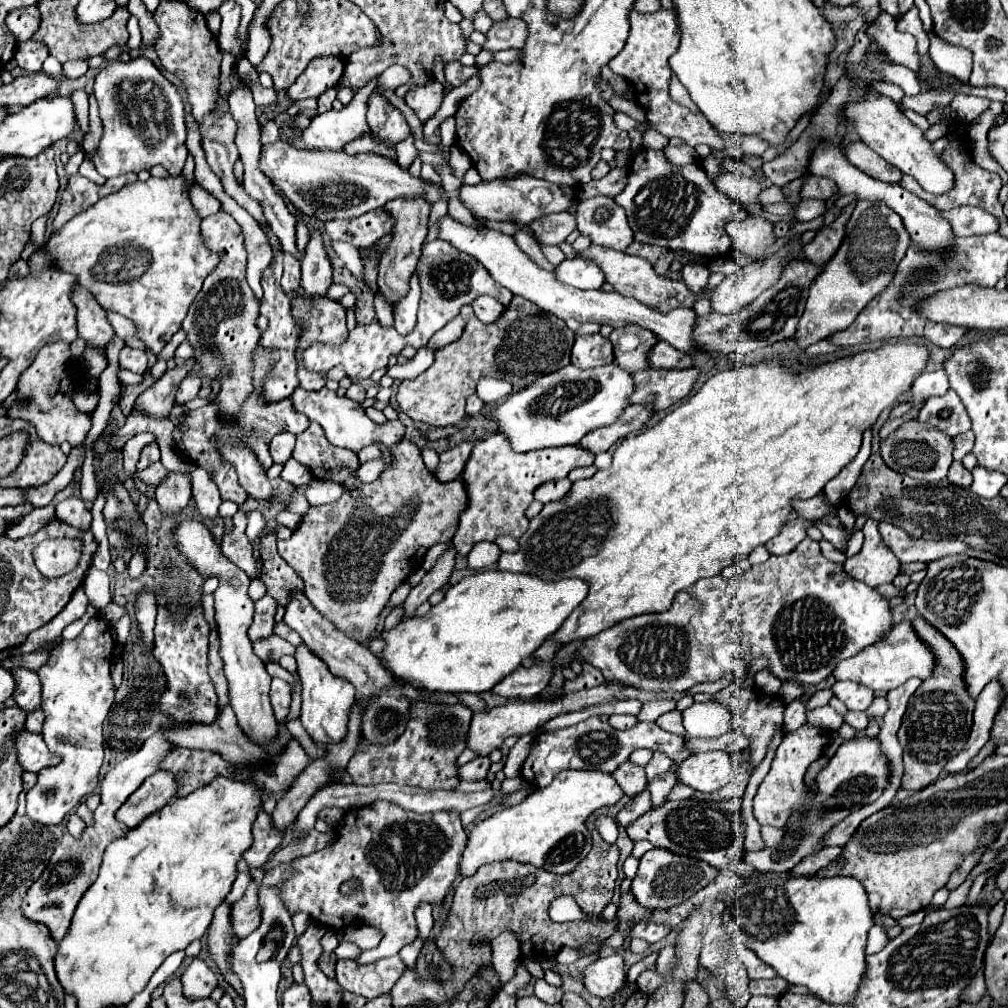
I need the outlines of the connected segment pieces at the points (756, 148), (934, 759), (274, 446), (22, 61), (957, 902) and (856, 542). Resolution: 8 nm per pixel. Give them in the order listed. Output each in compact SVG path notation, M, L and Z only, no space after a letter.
M747 135L747 137L743 137L741 149L743 149L745 157L759 157L767 149L767 143L755 135Z
M915 617L911 623L915 631L919 631L919 639L923 639L923 643L929 643L935 655L935 671L911 695L899 729L899 743L903 747L903 763L905 763L905 775L901 787L907 791L921 791L927 785L931 785L941 775L945 763L963 749L973 725L975 701L969 697L965 689L963 683L965 667L957 649L933 625L929 625L921 617Z
M291 433L275 435L275 439L271 441L271 447L269 447L273 463L285 463L291 457L293 447L295 447L295 435L291 435Z
M23 41L23 43L17 43L17 49L15 49L15 59L17 59L17 65L27 71L27 73L37 73L41 71L41 63L47 59L47 47L39 41Z
M973 875L967 877L967 881L963 885L959 885L955 891L949 893L949 899L945 903L945 909L955 909L955 907L961 907L967 903L967 895L969 895L969 889L973 885Z
M855 531L855 533L853 533L853 537L851 537L851 539L849 539L849 543L847 543L845 557L849 559L849 557L857 555L857 553L859 553L859 549L861 549L861 545L863 545L863 533L861 533L861 531Z

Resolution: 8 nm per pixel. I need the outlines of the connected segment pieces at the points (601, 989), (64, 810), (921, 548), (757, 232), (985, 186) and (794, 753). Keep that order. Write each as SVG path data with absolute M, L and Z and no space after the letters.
M619 955L593 961L581 973L585 989L595 997L611 997L625 983L625 964Z
M91 617L81 635L57 645L37 671L43 685L43 739L51 753L61 757L59 765L39 771L37 785L27 791L27 817L37 823L59 825L99 783L103 763L101 729L115 699L111 683L113 647L115 641L105 619Z
M879 523L879 535L891 551L895 551L895 557L899 557L901 563L931 563L935 559L953 555L953 553L965 553L969 547L957 539L943 539L943 541L927 541L927 539L911 539L901 527L895 527L891 523Z
M759 215L727 223L727 233L739 253L747 257L761 255L773 243L773 225Z
M953 141L953 143L949 143L949 147L943 151L943 155L941 155L945 161L947 161L947 165L953 169L953 173L955 173L955 187L949 191L949 193L945 193L945 195L931 195L931 193L927 193L927 191L923 191L921 187L919 187L919 183L913 179L913 177L909 177L909 175L903 175L903 181L901 181L901 187L905 187L907 191L911 191L913 195L917 195L917 197L921 197L923 201L927 201L929 205L933 205L935 209L953 209L953 207L959 207L959 205L973 205L973 207L983 207L983 209L987 209L987 211L991 211L993 215L999 215L999 219L1005 219L1003 217L1003 205L999 203L999 199L997 199L997 195L999 195L999 189L1001 189L1001 177L997 175L997 173L991 173L991 171L985 171L985 169L981 169L981 167L977 167L977 163L969 157L969 153L967 153L967 143L961 143L961 141Z
M803 725L795 733L789 733L783 737L783 741L775 753L771 771L759 785L753 800L753 814L759 821L759 825L771 825L771 827L783 829L787 825L793 809L797 809L807 797L811 797L803 777L805 777L807 767L823 755L827 743L829 743L829 731L815 729L811 725Z

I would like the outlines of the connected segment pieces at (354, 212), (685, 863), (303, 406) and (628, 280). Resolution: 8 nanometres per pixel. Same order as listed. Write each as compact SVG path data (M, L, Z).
M275 141L261 149L259 159L261 171L271 179L271 183L285 195L285 199L303 215L315 217L319 221L331 219L351 219L367 211L383 207L387 201L397 197L423 195L429 203L445 197L445 191L435 183L425 183L421 177L411 177L395 161L379 155L357 155L351 157L343 151L319 151L319 149L297 149L289 143Z
M655 847L641 857L639 871L633 879L631 891L637 899L637 903L641 903L647 909L671 909L675 905L681 905L683 901L687 901L697 891L701 891L715 877L717 877L715 867L711 867L711 865L699 861L699 859L681 857L681 855L675 855L667 849Z
M323 387L321 391L297 389L291 395L291 399L293 399L295 411L307 415L307 419L311 419L311 421L317 421L323 427L329 443L333 443L335 447L359 451L365 445L373 445L375 441L381 441L385 447L391 447L405 435L405 427L401 425L401 421L387 421L385 425L377 425L365 415L365 411L359 403L351 401L349 397L339 397L335 391L331 391L327 387Z
M589 247L587 251L579 253L583 259L591 259L595 263L599 263L599 267L603 269L605 277L607 277L607 283L611 283L615 287L617 293L625 295L625 297L633 297L641 303L647 303L659 311L671 311L675 307L693 307L693 303L699 299L699 297L707 297L711 291L709 289L703 289L701 295L693 295L685 281L671 281L667 277L661 277L653 271L651 263L641 259L641 257L633 257L633 255L627 255L627 253L621 253L621 251L613 251L613 249L605 249L605 247Z

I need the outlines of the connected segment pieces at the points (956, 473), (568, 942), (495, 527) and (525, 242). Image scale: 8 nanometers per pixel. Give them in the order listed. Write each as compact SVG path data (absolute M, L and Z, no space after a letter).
M953 461L947 477L949 477L951 483L955 483L955 485L959 485L959 487L971 487L971 481L973 481L971 471L967 471L961 461Z
M593 819L587 821L587 829L593 837L593 847L589 855L575 867L575 871L567 875L555 875L545 869L537 869L533 865L523 865L517 861L503 861L503 863L489 863L483 865L475 875L461 879L455 887L453 903L447 915L447 921L441 933L435 937L437 949L443 953L443 959L453 967L452 978L445 983L445 997L451 999L460 993L465 983L479 971L491 967L491 947L479 945L473 947L469 939L473 935L487 935L497 937L503 931L511 931L517 935L521 945L521 961L525 959L551 959L563 947L581 947L589 941L605 941L609 935L617 931L619 919L615 921L573 921L573 923L553 923L547 915L549 903L557 895L573 895L577 905L589 917L599 917L603 907L613 897L613 887L617 879L617 859L619 849L617 845L605 843Z
M489 435L477 441L465 469L461 473L463 485L467 487L467 507L459 519L453 545L459 555L467 555L479 541L495 541L497 535L511 535L519 539L529 527L529 519L523 515L527 505L533 501L533 491L551 479L563 479L575 467L593 465L595 455L581 447L553 447L543 451L515 453L507 447L503 435Z
M516 224L516 226L518 230L514 234L514 239L521 250L529 255L539 267L553 272L555 268L554 265L550 264L549 261L547 261L547 259L544 257L534 237L524 231L521 224Z

